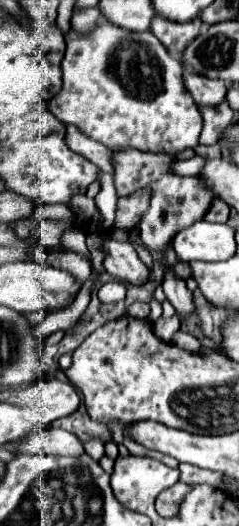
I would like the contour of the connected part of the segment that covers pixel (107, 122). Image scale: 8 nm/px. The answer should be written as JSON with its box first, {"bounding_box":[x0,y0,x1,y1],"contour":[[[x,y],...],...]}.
{"bounding_box":[49,20,203,154],"contour":[[[101,20],[97,30],[89,36],[81,36],[71,30],[67,34],[67,50],[61,62],[61,70],[63,88],[49,100],[49,110],[61,122],[77,126],[83,134],[105,144],[107,148],[133,146],[147,152],[179,154],[185,148],[195,148],[199,144],[203,118],[199,114],[199,106],[195,106],[195,100],[183,86],[183,66],[149,30],[129,32],[105,20]]]}

